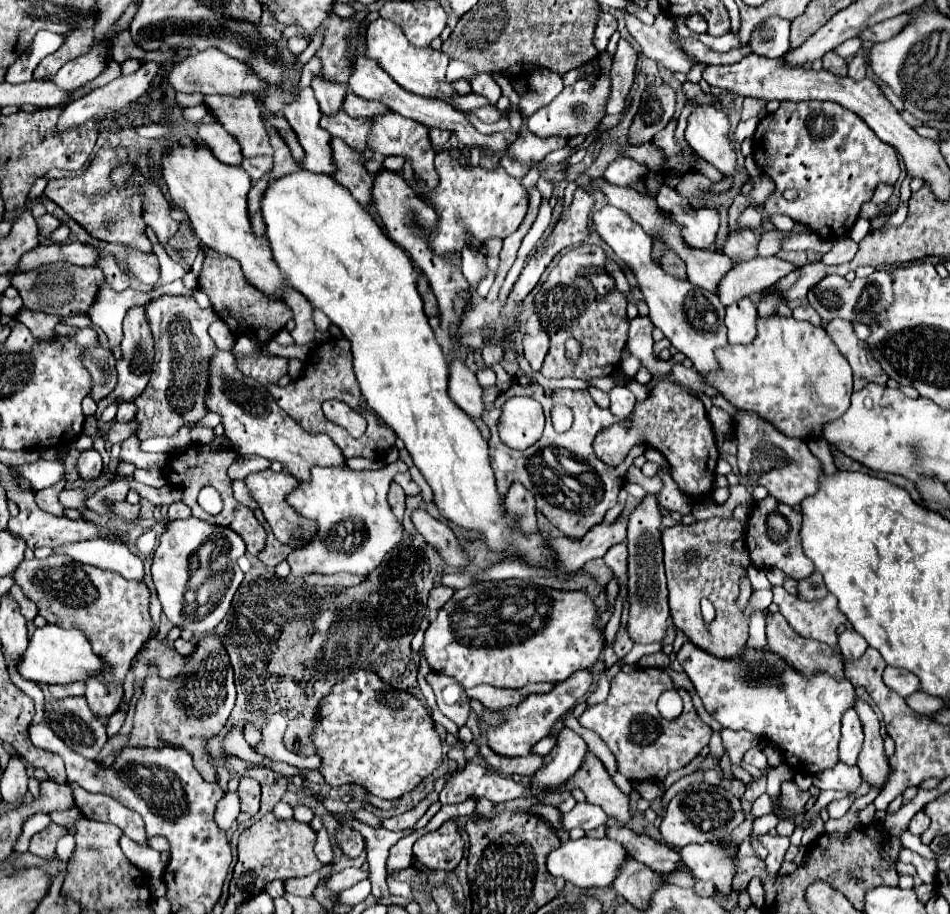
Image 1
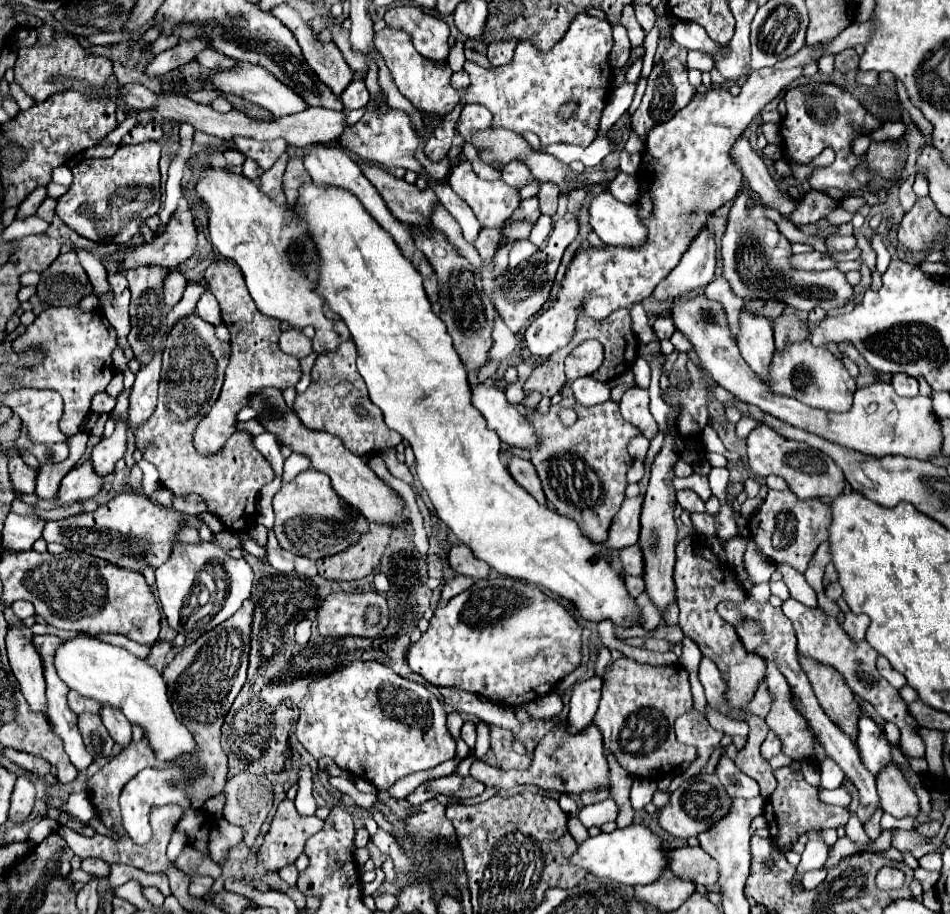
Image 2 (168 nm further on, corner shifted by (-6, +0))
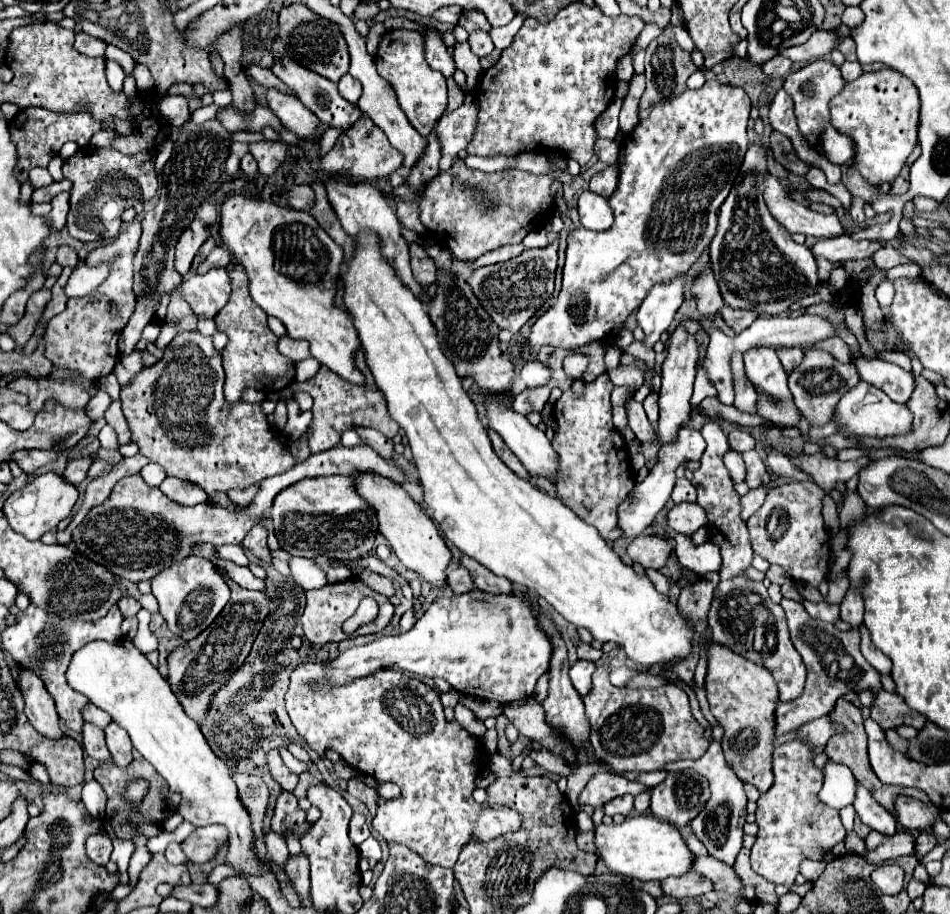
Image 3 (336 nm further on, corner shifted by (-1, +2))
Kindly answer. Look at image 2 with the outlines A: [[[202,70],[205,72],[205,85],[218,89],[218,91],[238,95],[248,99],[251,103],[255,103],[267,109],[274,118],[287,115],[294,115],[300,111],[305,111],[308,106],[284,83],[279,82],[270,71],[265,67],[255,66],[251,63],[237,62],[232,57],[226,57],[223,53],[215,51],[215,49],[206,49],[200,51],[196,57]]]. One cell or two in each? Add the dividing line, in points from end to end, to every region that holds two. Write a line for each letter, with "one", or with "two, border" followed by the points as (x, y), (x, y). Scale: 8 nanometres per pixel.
A: two, border (238, 62), (232, 68), (210, 70), (205, 73)

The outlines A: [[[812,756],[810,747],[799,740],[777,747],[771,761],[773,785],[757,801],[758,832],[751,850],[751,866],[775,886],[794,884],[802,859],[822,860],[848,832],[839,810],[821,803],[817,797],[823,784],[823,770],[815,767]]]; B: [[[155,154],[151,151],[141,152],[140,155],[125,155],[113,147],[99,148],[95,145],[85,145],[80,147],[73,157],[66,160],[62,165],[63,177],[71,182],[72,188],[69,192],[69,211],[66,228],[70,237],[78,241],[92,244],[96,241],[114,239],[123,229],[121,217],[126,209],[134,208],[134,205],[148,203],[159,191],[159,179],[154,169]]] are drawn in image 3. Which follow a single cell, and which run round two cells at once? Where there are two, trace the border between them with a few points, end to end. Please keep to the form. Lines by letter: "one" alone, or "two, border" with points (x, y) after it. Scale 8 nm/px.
A: one
B: one

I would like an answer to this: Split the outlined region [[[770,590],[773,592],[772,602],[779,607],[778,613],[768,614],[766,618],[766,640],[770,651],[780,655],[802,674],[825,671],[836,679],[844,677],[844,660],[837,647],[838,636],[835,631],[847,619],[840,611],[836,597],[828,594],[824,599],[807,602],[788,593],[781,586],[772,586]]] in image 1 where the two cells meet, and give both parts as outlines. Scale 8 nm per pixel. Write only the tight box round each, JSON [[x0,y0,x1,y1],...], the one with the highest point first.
[[770,586,847,648],[766,613,844,679]]

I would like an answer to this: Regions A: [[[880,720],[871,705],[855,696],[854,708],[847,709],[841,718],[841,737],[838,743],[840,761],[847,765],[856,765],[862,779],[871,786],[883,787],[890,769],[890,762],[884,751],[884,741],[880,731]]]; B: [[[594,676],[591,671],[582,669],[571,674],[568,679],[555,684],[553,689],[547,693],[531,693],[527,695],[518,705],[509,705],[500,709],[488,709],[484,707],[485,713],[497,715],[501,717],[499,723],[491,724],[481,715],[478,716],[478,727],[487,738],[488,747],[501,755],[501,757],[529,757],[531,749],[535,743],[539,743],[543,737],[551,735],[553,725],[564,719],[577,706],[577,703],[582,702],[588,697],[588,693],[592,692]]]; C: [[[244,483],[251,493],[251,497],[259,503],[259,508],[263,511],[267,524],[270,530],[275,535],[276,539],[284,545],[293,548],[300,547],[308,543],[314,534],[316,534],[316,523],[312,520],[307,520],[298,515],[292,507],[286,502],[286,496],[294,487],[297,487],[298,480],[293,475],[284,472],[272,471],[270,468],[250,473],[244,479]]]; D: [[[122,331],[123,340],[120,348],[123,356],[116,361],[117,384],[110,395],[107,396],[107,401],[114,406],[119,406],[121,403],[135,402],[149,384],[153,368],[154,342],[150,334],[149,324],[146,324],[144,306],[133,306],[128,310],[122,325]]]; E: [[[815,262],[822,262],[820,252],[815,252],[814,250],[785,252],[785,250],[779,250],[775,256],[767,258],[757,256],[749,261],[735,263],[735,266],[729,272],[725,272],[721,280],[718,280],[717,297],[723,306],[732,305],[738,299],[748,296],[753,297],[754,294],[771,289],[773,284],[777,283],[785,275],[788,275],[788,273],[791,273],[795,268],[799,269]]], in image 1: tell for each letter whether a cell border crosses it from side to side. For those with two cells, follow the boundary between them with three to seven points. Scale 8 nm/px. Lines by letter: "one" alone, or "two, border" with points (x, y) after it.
A: two, border (854, 708), (861, 723), (863, 734), (860, 751), (856, 759), (857, 763)
B: one
C: one
D: one
E: two, border (773, 256), (786, 260), (796, 267)

